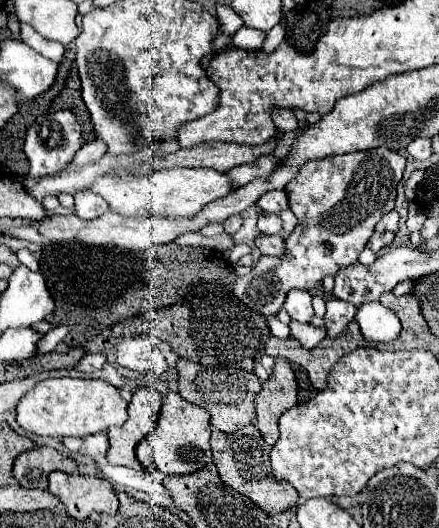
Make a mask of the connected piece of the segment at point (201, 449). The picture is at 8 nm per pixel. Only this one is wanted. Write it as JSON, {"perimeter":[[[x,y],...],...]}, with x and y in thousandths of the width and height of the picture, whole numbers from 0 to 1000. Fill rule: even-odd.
{"perimeter":[[[385,741],[371,752],[371,771],[353,813],[312,847],[312,869],[321,873],[326,884],[358,884],[376,900],[421,900],[462,888],[467,881],[481,877],[476,794],[481,786],[467,775],[421,759],[408,744]]]}

